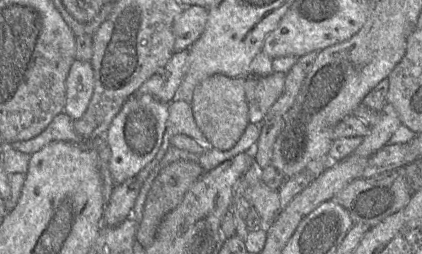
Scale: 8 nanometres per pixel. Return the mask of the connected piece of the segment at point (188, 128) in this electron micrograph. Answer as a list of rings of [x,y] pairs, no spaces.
[[[174,99],[168,104],[168,120],[163,143],[155,158],[148,163],[136,176],[141,184],[141,187],[145,180],[149,177],[150,172],[152,172],[159,165],[159,162],[170,146],[171,138],[177,134],[185,134],[191,137],[205,150],[212,148],[194,120],[190,102]]]

